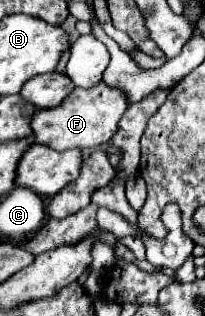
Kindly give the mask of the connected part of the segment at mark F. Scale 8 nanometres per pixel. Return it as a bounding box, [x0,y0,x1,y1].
[33,81,127,151]

